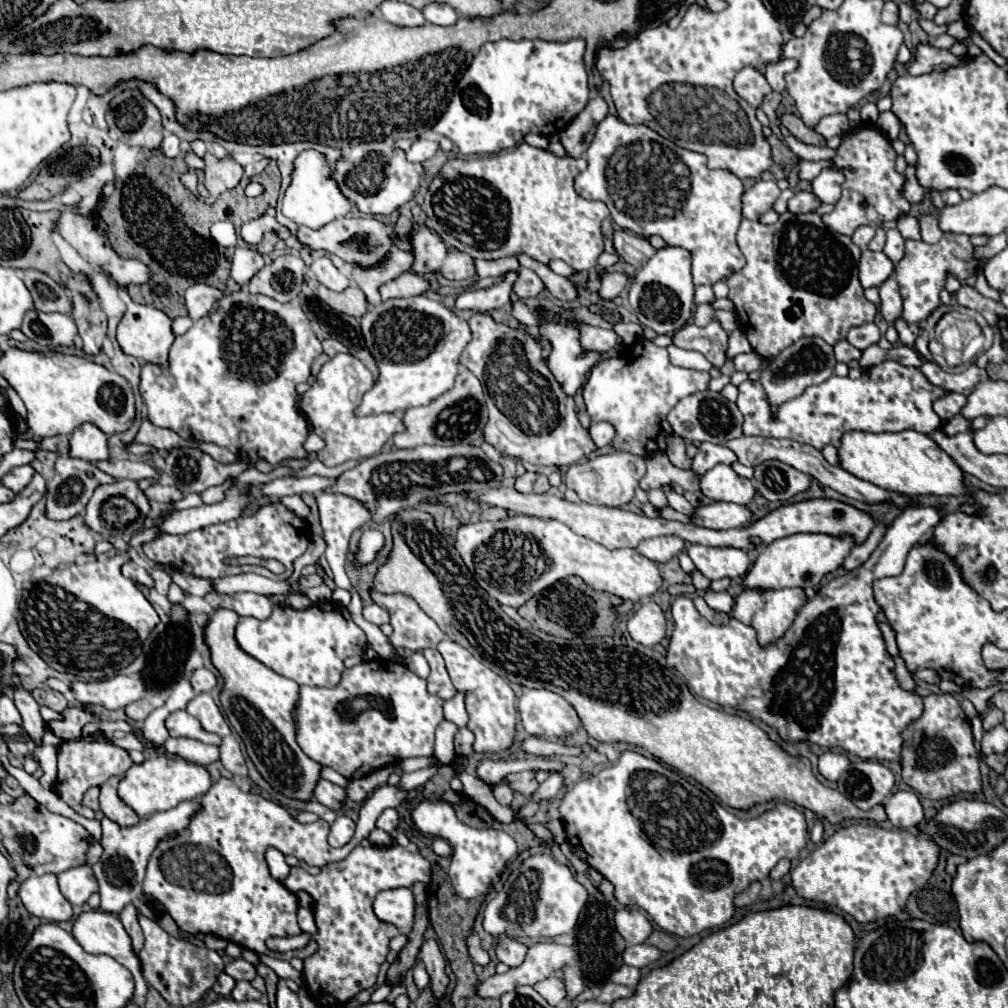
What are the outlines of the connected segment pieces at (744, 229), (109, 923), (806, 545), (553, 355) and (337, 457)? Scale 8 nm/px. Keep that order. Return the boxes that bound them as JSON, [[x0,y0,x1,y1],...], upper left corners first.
[[727,211,877,359],[71,909,149,1007],[741,535,853,591],[511,299,601,395],[299,353,403,467]]

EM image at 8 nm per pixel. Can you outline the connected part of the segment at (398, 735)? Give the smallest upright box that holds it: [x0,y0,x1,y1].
[293,659,443,779]

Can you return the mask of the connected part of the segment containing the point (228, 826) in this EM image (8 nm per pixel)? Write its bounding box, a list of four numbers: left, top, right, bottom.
[143,777,407,961]

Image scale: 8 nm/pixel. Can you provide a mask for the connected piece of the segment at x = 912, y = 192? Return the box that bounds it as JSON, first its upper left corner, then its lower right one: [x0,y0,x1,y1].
[905,169,925,203]

